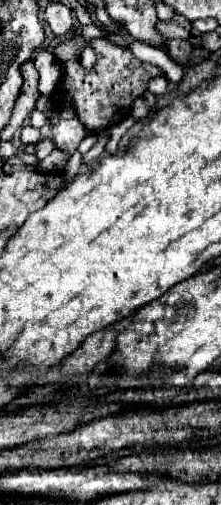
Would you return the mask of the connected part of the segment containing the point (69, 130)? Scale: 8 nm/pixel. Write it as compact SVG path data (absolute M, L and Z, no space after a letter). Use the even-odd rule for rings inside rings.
M77 118L59 120L57 124L53 124L53 142L59 150L65 150L65 152L73 154L77 144L83 138L85 138L85 128L79 124Z

